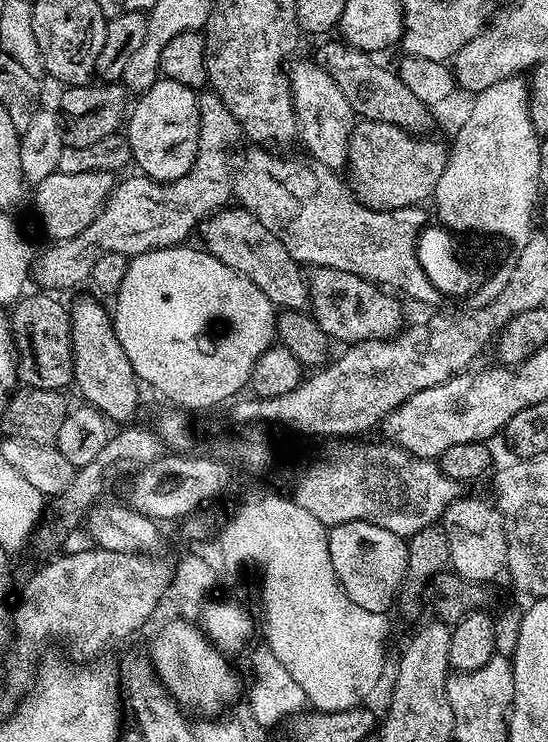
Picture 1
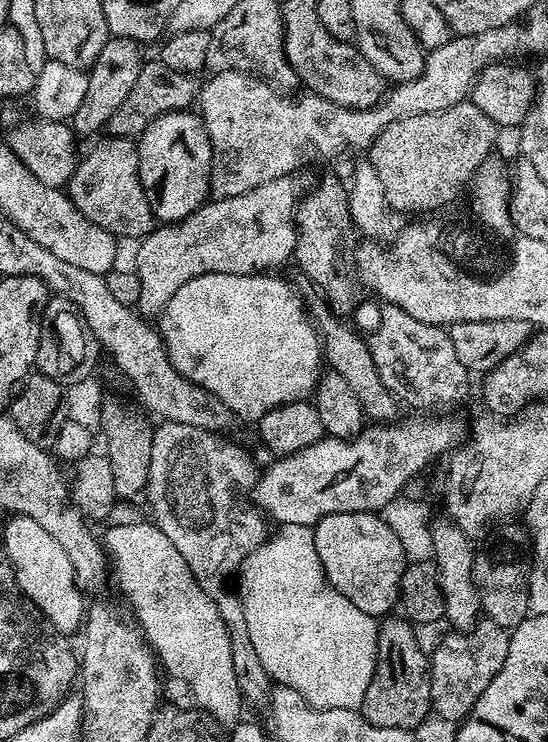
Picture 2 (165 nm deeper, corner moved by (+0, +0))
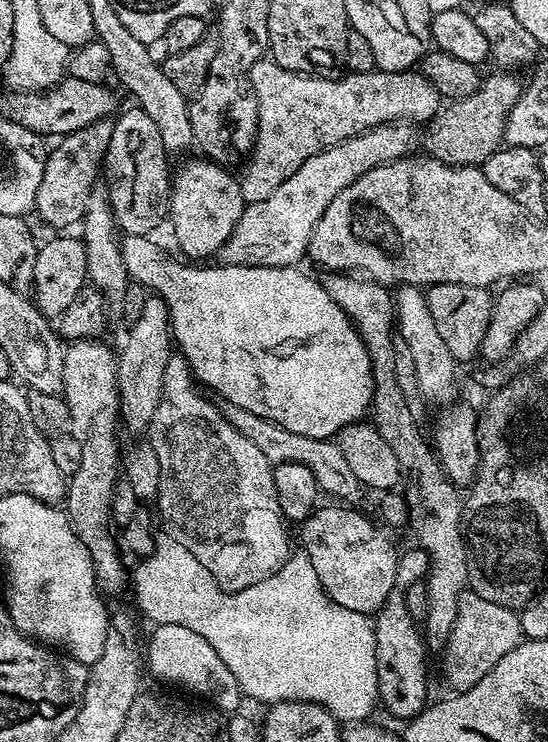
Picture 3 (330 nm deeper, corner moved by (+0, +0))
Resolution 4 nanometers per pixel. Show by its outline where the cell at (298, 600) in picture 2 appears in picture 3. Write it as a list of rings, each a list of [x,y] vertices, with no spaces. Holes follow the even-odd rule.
[[[167,534],[161,535],[157,539],[154,552],[149,556],[143,557],[137,564],[140,565],[137,566],[136,572],[134,568],[134,588],[136,584],[136,600],[145,616],[152,620],[152,623],[155,625],[172,623],[184,626],[184,628],[192,630],[195,634],[200,634],[204,640],[210,643],[210,646],[214,648],[225,666],[234,674],[234,678],[237,679],[240,690],[245,697],[250,698],[250,696],[253,696],[254,699],[266,702],[265,704],[269,705],[279,704],[282,701],[306,701],[311,704],[322,705],[333,717],[346,724],[365,721],[368,717],[371,717],[368,715],[371,714],[372,710],[375,707],[377,708],[379,703],[379,692],[377,690],[377,646],[373,634],[373,623],[365,613],[347,610],[344,606],[339,606],[326,594],[322,582],[318,579],[318,574],[315,573],[314,566],[311,565],[308,556],[304,553],[293,553],[278,571],[275,571],[272,575],[268,575],[261,582],[247,586],[241,592],[223,592],[219,588],[218,582],[211,577],[210,571],[206,570],[201,562],[198,562],[198,559],[194,558],[194,555],[190,554],[189,550],[186,550],[185,546],[182,546],[181,543],[176,542],[174,538]]]

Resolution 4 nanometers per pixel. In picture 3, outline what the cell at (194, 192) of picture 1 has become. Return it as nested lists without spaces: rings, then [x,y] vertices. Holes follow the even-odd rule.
[[[265,58],[254,62],[254,66],[248,75],[248,83],[250,90],[256,96],[256,102],[260,105],[258,110],[258,126],[256,127],[256,142],[252,145],[251,152],[248,153],[246,159],[243,161],[242,169],[244,173],[239,173],[238,179],[240,181],[240,189],[244,195],[245,201],[248,204],[254,202],[262,202],[262,198],[270,198],[270,194],[274,194],[274,190],[278,190],[278,186],[282,186],[282,182],[286,182],[286,178],[290,178],[290,174],[294,174],[294,170],[298,170],[298,166],[302,166],[302,162],[306,162],[306,158],[314,158],[314,154],[324,152],[330,146],[340,144],[344,140],[349,140],[355,136],[361,136],[366,130],[377,128],[383,124],[395,124],[397,122],[417,122],[416,120],[423,120],[428,122],[432,119],[442,107],[442,97],[437,92],[435,86],[429,82],[423,72],[419,70],[409,70],[406,72],[381,72],[379,70],[371,70],[372,72],[356,72],[353,76],[344,76],[341,80],[332,81],[324,74],[301,74],[298,72],[291,72],[282,66],[278,66],[276,61],[271,58]]]

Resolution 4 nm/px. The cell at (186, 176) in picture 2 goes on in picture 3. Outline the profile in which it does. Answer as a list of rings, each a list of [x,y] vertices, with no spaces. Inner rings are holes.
[[[199,159],[186,161],[177,172],[175,169],[168,194],[167,219],[170,224],[172,220],[172,236],[192,262],[204,262],[207,256],[215,257],[219,253],[246,207],[239,179],[231,176],[225,165]]]

